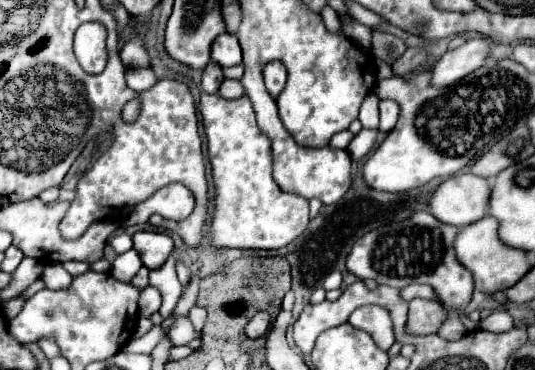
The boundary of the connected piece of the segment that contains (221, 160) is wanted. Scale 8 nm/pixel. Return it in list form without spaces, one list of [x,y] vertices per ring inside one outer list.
[[[218,93],[200,97],[208,157],[214,179],[214,217],[210,243],[218,249],[280,249],[308,225],[308,201],[286,193],[272,177],[272,141],[258,127],[246,95],[224,99]]]

